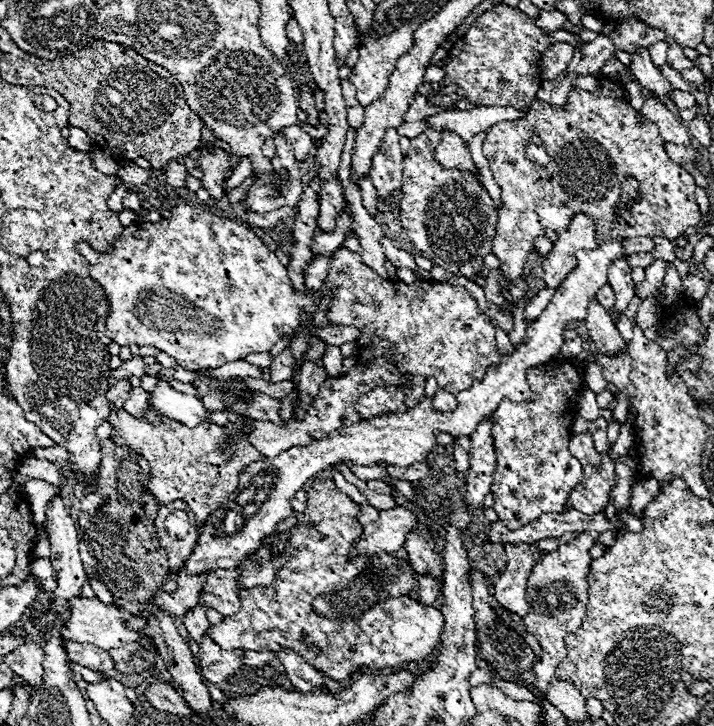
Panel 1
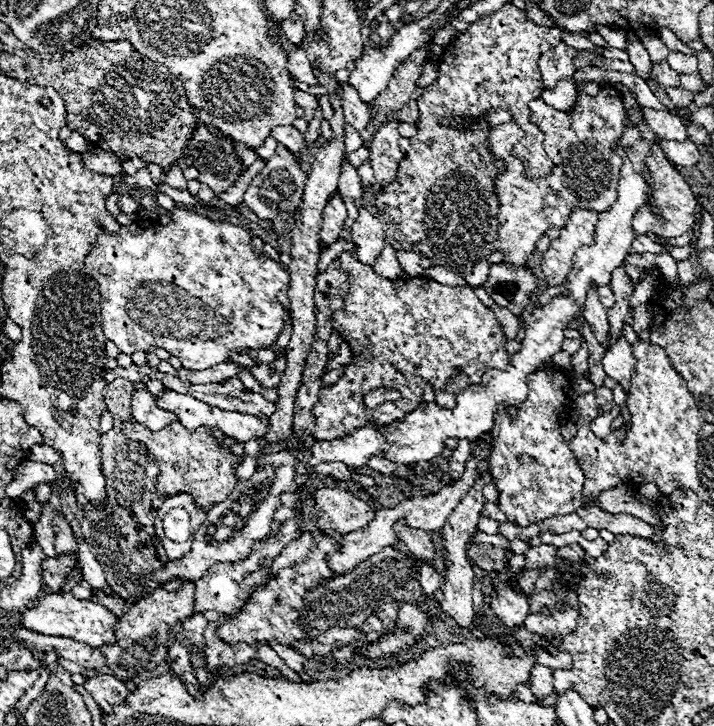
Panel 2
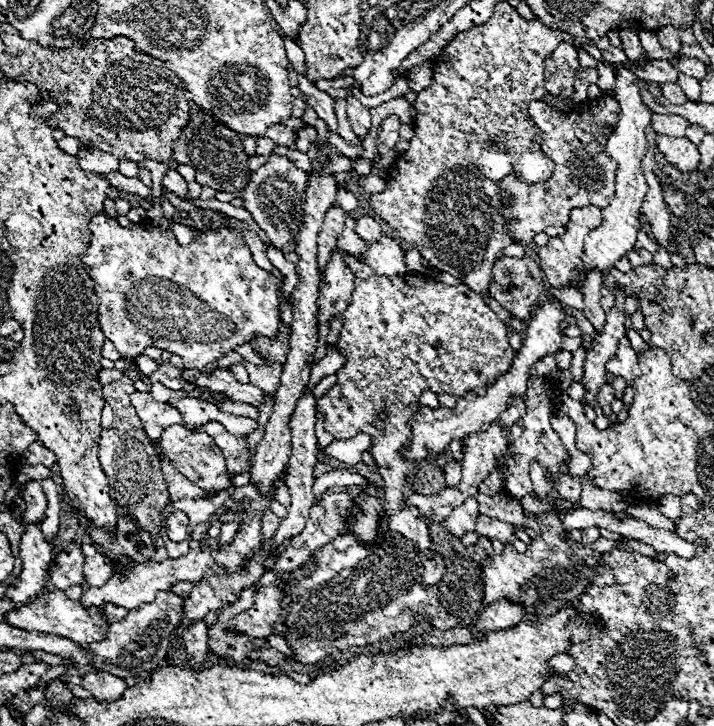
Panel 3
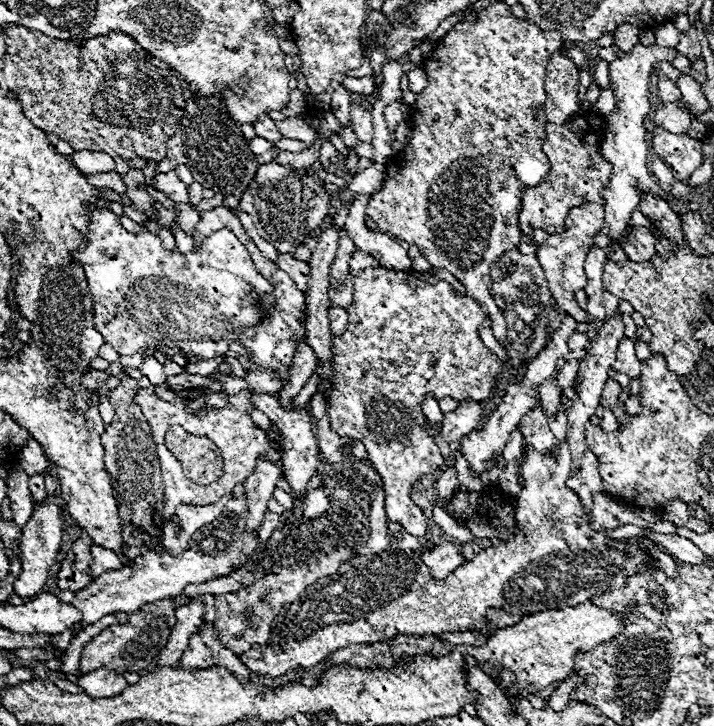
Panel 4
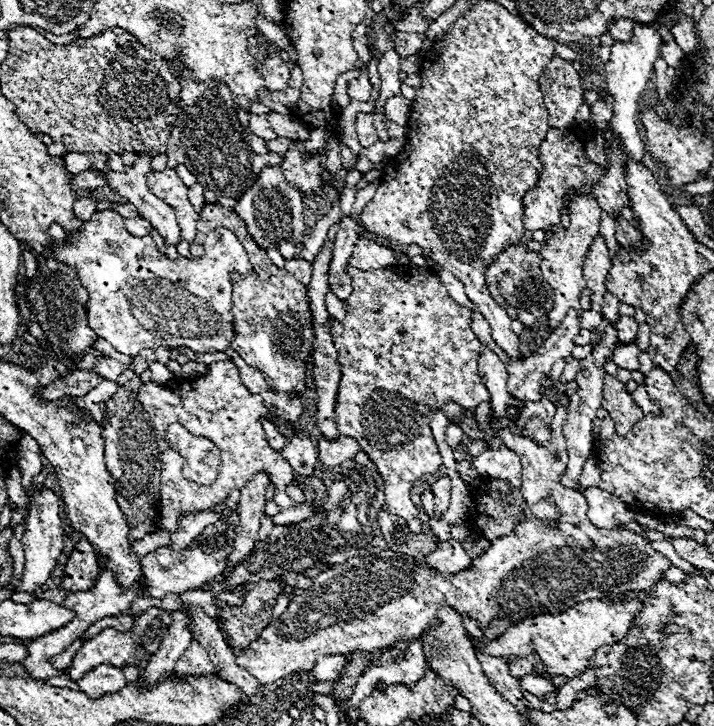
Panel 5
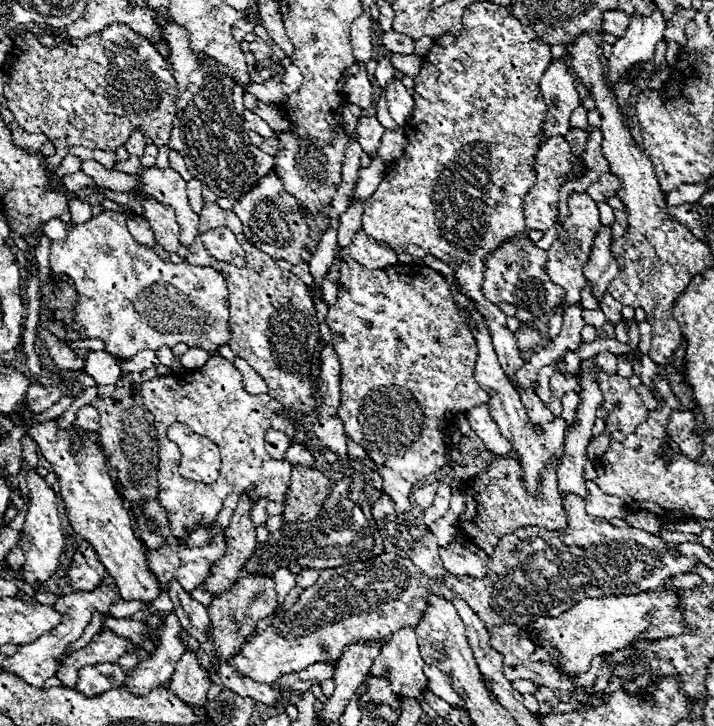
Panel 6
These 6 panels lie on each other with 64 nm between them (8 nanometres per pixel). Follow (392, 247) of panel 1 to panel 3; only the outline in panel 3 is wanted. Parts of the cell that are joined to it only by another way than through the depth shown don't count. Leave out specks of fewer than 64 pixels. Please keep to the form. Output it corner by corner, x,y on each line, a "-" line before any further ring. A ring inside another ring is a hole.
408,250
408,252
404,252
404,264
406,264
406,272
420,274
420,272
426,270
426,268
422,266
422,256
420,256
418,250

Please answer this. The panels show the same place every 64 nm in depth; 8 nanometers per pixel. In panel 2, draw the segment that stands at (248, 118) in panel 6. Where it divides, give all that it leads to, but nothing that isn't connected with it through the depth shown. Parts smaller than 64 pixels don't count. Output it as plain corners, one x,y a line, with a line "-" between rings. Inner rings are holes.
278,126
276,130
272,130
272,136
292,152
302,154
306,150
304,134
300,130
296,130
294,126

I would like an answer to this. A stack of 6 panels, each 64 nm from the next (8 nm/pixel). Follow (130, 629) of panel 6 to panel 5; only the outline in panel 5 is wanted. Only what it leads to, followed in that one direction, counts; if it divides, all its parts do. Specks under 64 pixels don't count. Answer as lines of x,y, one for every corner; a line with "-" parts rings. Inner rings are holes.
116,616
116,618
102,618
100,622
94,622
94,626
90,626
90,630
86,630
86,634
82,634
80,640
90,640
94,638
98,632
102,632
104,628
116,628
116,630
130,630
134,624
132,616

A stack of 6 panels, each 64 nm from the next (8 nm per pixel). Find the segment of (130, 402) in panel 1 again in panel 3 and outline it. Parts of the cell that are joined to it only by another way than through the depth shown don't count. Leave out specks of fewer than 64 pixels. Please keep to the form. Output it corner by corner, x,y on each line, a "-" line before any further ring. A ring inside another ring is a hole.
134,392
132,394
132,406
138,412
138,418
144,424
144,430
150,438
160,438
160,432
166,426
182,424
182,416
176,408
156,402
150,392

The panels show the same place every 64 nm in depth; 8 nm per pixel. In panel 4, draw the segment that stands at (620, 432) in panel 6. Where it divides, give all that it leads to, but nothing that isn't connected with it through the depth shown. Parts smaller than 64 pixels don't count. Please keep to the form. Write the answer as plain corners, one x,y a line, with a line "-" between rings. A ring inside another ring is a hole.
610,378
610,380
606,382
604,390
602,390
602,406
604,406
604,408
610,408
610,410
616,414
618,422
622,424
622,420
626,418
626,414
624,414
624,410
622,410
622,408
618,408
618,406
616,406
618,398
620,398
620,386

